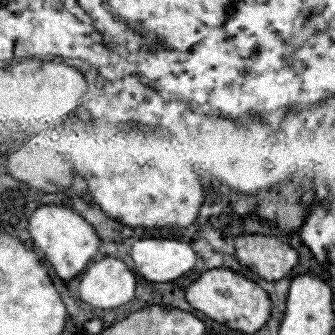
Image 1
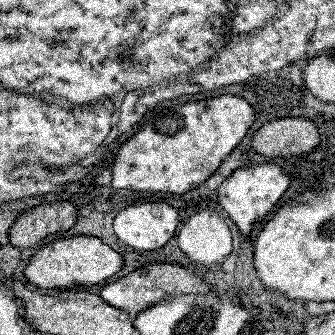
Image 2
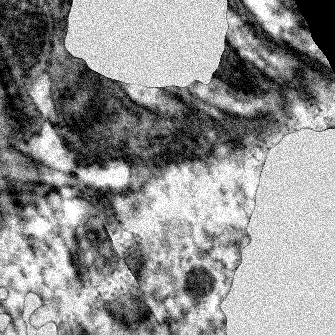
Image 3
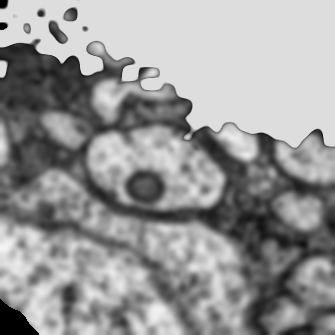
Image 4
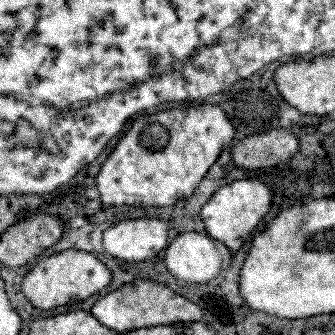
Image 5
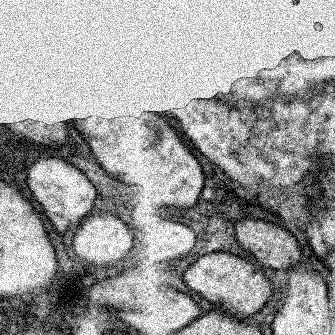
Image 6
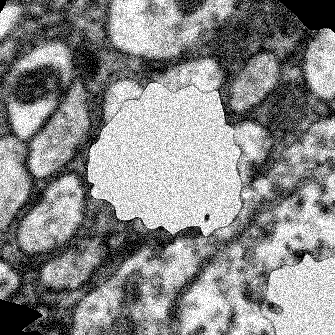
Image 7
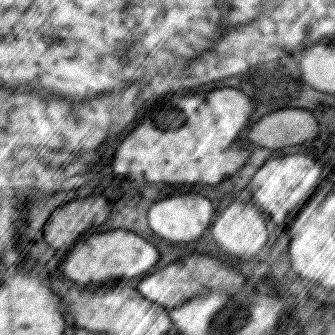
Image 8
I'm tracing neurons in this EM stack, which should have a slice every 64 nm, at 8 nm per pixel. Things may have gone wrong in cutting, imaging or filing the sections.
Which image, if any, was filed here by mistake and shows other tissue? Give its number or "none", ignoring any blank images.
3

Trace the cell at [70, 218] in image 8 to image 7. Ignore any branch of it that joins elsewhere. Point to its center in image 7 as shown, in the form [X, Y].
[69, 271]

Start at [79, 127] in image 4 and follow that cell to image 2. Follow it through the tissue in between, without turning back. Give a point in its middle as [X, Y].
[285, 137]

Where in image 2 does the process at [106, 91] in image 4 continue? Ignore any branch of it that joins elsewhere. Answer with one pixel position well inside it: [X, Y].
[252, 192]

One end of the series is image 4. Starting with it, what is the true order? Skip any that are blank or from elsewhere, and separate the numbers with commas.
4, 1, 6, 5, 7, 8, 2

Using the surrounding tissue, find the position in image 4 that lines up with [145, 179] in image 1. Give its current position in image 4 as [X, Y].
[166, 173]

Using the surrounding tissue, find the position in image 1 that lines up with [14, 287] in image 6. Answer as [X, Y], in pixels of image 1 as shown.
[23, 334]

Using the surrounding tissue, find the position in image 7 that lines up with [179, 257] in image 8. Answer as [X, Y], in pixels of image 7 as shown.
[81, 154]

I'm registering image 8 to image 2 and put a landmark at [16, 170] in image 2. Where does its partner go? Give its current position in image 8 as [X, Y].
[17, 169]

